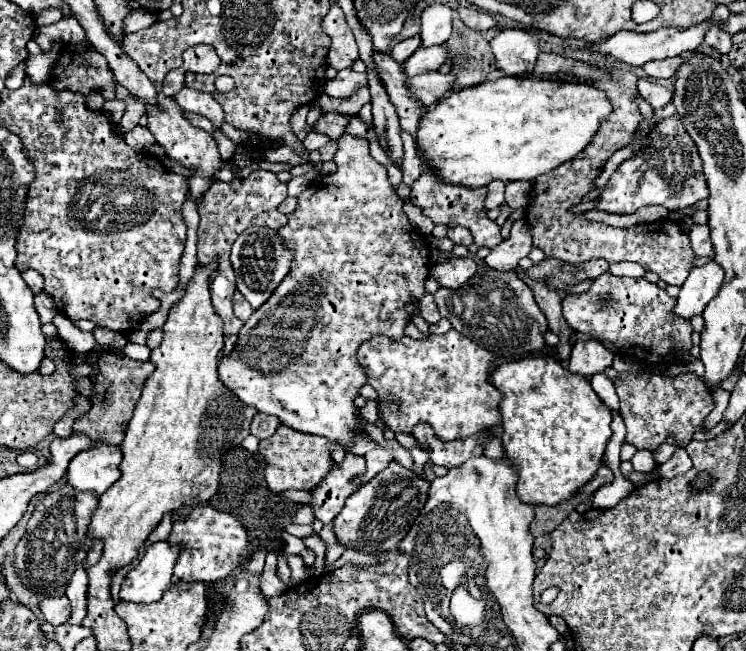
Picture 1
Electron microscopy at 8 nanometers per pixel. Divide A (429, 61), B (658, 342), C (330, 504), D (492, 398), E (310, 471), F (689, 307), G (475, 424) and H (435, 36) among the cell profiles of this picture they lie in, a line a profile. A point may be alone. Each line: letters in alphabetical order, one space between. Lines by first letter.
A
B
C
D G
E
F
H

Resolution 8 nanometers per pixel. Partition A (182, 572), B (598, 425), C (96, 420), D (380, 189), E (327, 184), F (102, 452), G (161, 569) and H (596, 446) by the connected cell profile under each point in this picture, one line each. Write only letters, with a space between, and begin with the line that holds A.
A
B H
C
D E
F
G

